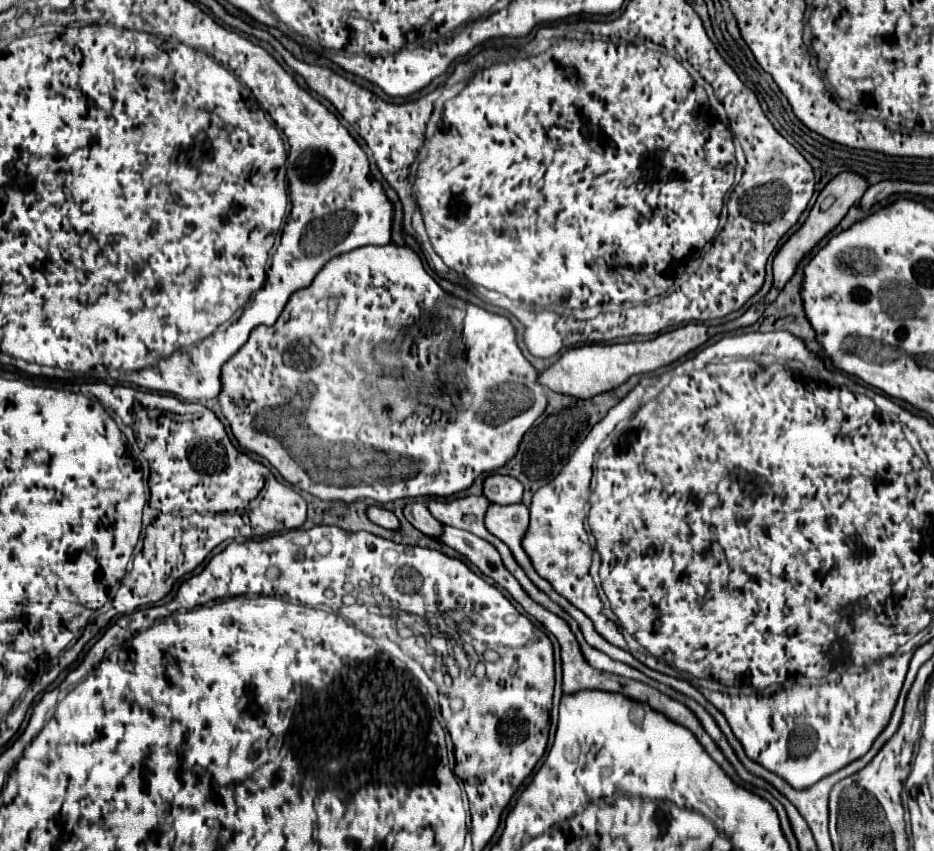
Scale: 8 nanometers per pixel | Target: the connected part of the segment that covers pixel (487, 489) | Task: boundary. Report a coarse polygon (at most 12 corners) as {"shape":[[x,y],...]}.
{"shape":[[490,475],[484,495],[498,505],[522,501],[524,487],[508,475]]}

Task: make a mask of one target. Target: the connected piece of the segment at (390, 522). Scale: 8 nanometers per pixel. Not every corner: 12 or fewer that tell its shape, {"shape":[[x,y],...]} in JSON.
{"shape":[[370,507],[368,517],[386,529],[400,527],[398,517],[384,507]]}

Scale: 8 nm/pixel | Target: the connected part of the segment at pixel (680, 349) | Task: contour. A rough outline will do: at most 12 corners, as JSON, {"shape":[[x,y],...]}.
{"shape":[[690,323],[650,341],[568,349],[538,381],[586,399],[708,341]]}

